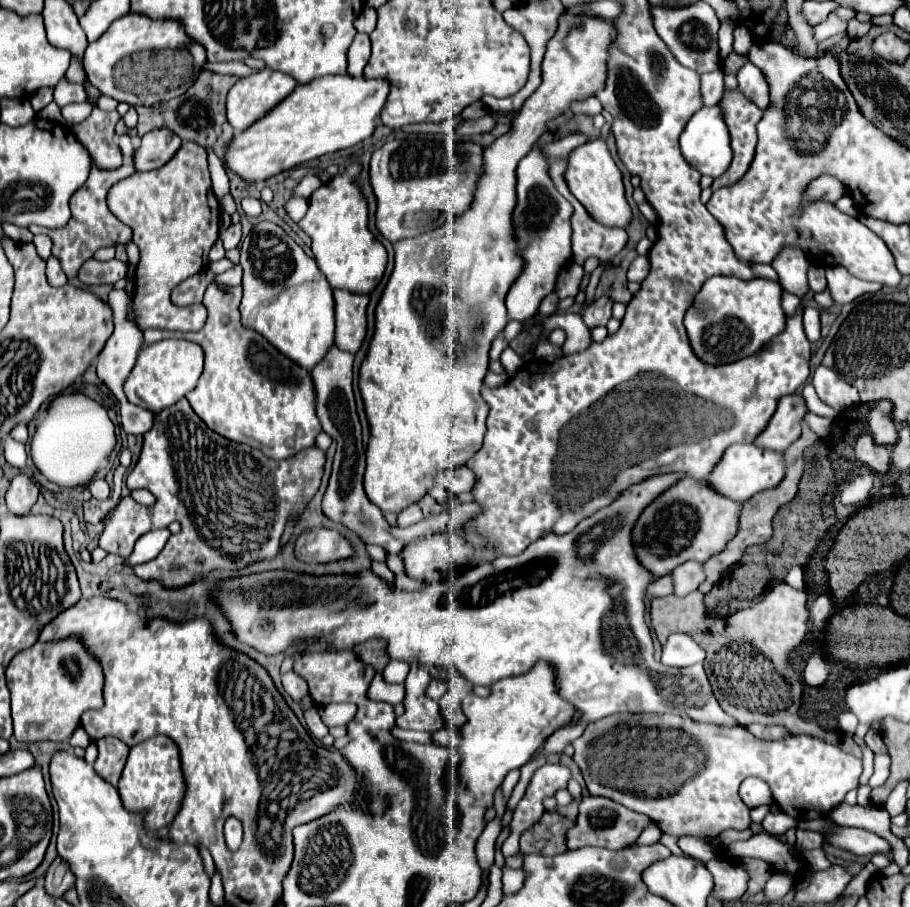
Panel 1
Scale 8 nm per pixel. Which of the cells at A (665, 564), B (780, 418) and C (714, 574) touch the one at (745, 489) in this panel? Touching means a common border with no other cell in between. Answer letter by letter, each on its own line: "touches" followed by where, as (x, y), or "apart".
A: touches (722, 492)
B: touches (767, 448)
C: touches (770, 487)

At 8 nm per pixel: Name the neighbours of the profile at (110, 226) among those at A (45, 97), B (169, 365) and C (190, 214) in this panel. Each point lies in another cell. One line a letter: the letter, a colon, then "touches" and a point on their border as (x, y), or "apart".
A: apart
B: apart
C: touches (114, 213)

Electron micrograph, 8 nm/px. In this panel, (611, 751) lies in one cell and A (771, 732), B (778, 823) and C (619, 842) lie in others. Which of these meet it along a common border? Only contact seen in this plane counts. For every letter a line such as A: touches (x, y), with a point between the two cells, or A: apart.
A: touches (765, 739)
B: touches (788, 815)
C: touches (624, 806)

